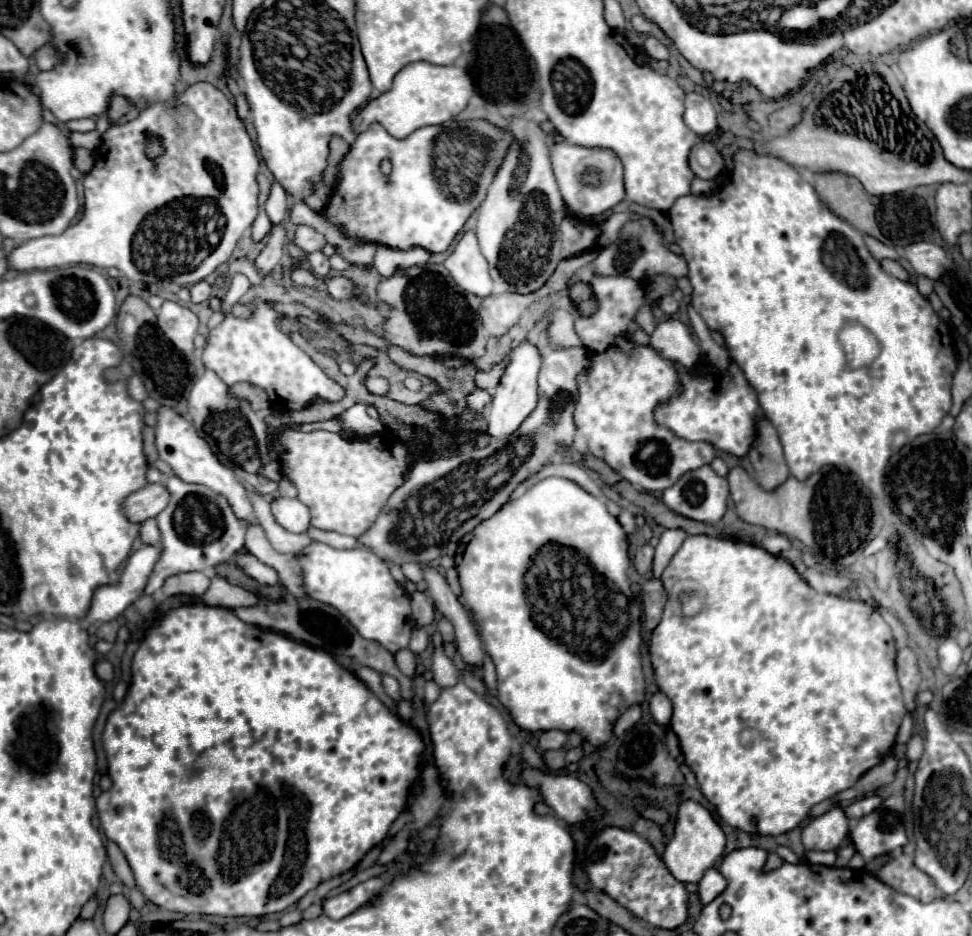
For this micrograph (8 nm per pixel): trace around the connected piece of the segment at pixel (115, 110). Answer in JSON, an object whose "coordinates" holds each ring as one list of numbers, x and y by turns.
{"coordinates":[[120,94,112,96,112,104,110,104,110,122,114,122,114,120,120,118,120,116,124,116,124,114,128,112,128,108,130,108,130,104,128,104,128,100,126,100,124,96,120,96]]}

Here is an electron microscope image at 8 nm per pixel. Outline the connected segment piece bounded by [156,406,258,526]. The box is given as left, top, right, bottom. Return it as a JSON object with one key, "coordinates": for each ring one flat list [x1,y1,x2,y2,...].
{"coordinates":[[162,406,158,410,158,424,156,424,156,446,158,446,158,454,164,462,168,462,174,470,174,474,188,482,188,484,204,484,206,488,214,490,216,494,222,494,232,512,236,514,238,520,244,520,246,524,254,526,258,524,256,516,254,516,254,508,252,508,252,502,246,494,246,488,244,484,236,478,236,474,230,470,230,468,224,468,224,464,218,462,216,456,212,456,212,452,208,452,208,444,204,444,204,440,200,440,200,436,196,436,196,430,192,428,192,424,178,416,172,408,168,406]]}

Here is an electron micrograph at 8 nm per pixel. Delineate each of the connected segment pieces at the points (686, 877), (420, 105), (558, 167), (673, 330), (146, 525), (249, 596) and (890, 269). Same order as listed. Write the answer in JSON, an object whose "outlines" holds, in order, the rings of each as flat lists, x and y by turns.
{"outlines":[[[686,800,680,804,674,838,666,844,662,858,666,868,676,880,684,884,698,884,704,872,710,870,716,864,716,860,720,860,720,856,724,854,724,846,726,846,726,836,718,826,718,822,712,818,712,814,698,802]],[[416,62,408,64,394,76,394,84,388,92,380,94,378,98,370,100,352,120,352,130,356,134,364,132,374,122,382,124,386,132,394,138,406,138,414,130,422,126,432,124,444,124,454,118,454,114,460,114,468,98,474,94,472,80,464,68,456,66,434,66,428,62]],[[564,142,564,144,550,146,550,156,552,156,556,182,560,186,564,202,574,214,598,216,626,198,622,166,616,160,614,152,602,148,582,148]],[[668,318,656,326,650,336,650,346,666,360,678,362,686,368,696,366,700,358,700,346,690,338,690,330,674,318]],[[148,518,146,522,142,522,140,538,142,538,144,544,156,544,156,542,160,542,160,530,158,530,156,518]],[[216,574,210,578,210,588,204,594,204,602,210,606,238,608,238,606,254,606,258,602,258,596,236,584,230,584,226,578]],[[882,260,880,262,882,264,882,268,888,272,888,274,892,274,892,276,896,276,896,278,900,278,900,280,904,280,904,282,910,282,910,284,916,284,916,278,914,276,910,276,898,262,894,262,894,260]]]}

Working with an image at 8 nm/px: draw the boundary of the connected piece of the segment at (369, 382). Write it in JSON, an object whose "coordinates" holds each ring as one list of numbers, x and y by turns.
{"coordinates":[[366,378,366,388,368,388,368,392,370,394,378,394,378,396,382,396,382,394,386,394,386,390,388,390,388,384,386,384,386,380,384,378]]}

